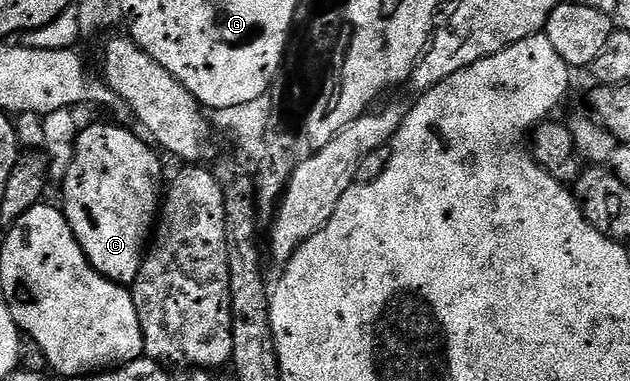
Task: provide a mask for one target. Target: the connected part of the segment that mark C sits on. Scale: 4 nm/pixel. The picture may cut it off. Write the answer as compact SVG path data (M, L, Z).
M100 122L97 126L85 125L79 131L74 160L62 183L62 209L93 268L111 282L131 287L154 234L166 178L164 182L161 155L143 142L135 129L111 125Z

